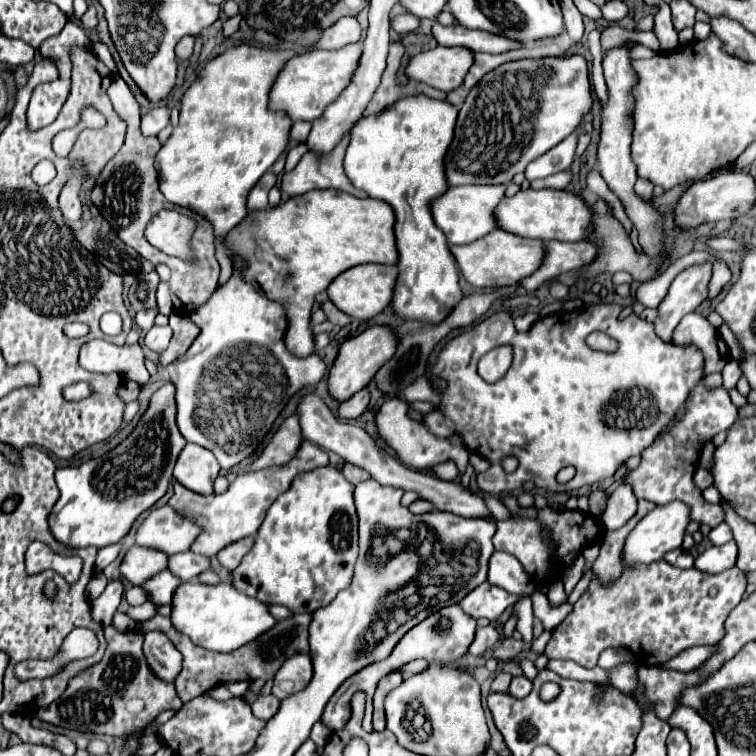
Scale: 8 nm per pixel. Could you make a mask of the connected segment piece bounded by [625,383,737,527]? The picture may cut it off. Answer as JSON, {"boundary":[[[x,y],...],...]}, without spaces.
{"boundary":[[[699,383],[691,391],[691,397],[687,399],[685,407],[687,407],[687,413],[683,415],[683,419],[675,423],[675,427],[669,433],[659,435],[655,443],[643,451],[641,465],[625,477],[625,483],[633,485],[637,499],[649,499],[657,505],[665,505],[673,499],[685,501],[691,507],[693,521],[701,521],[709,527],[717,527],[719,523],[725,521],[723,507],[711,505],[703,499],[701,491],[693,483],[693,473],[699,461],[701,447],[709,439],[713,439],[713,435],[729,429],[737,421],[737,407],[731,403],[729,393],[723,387],[707,389],[703,383]]]}

